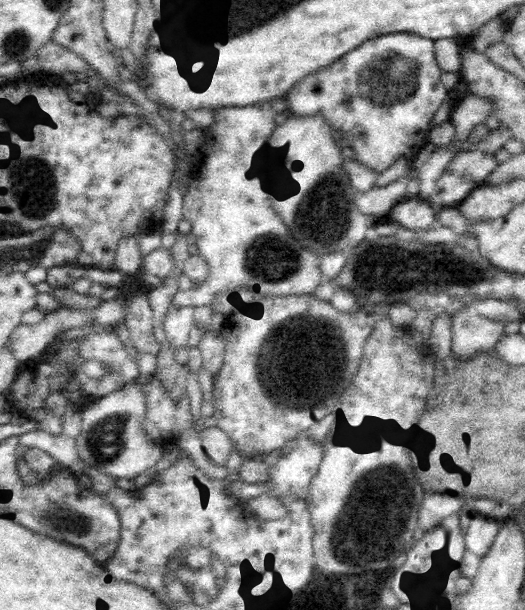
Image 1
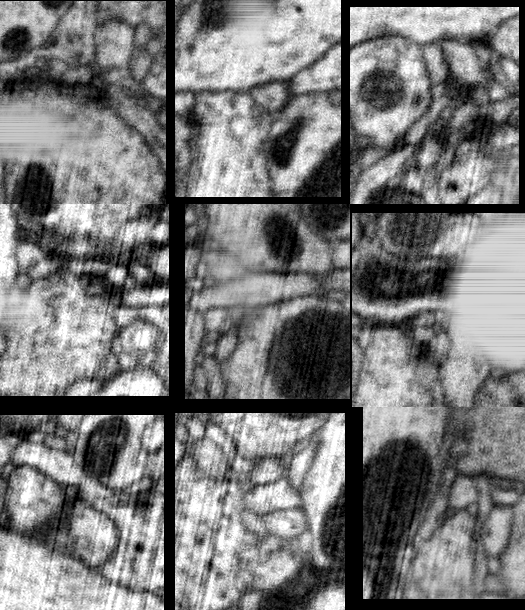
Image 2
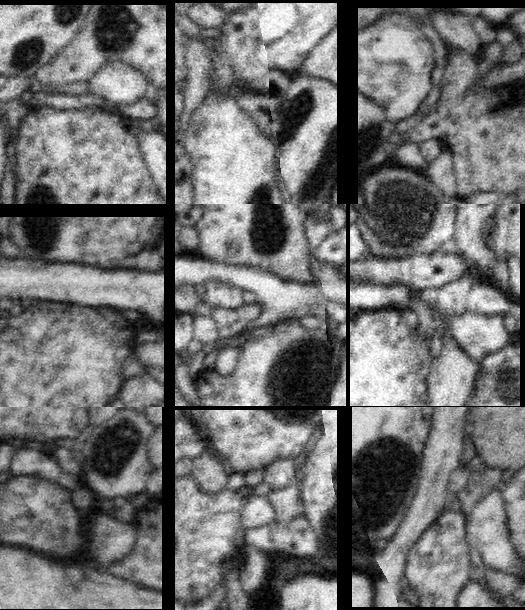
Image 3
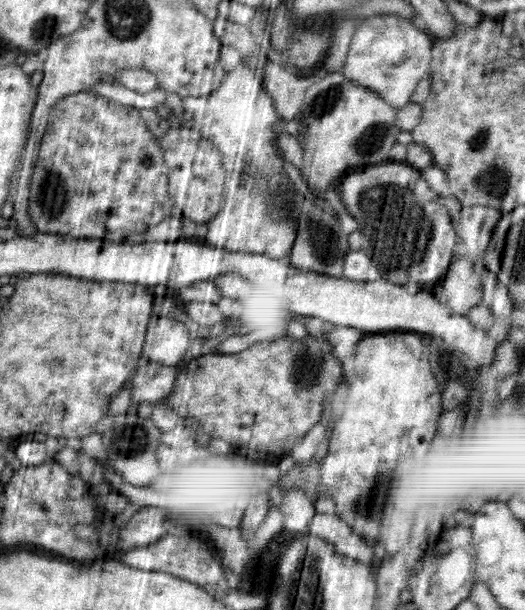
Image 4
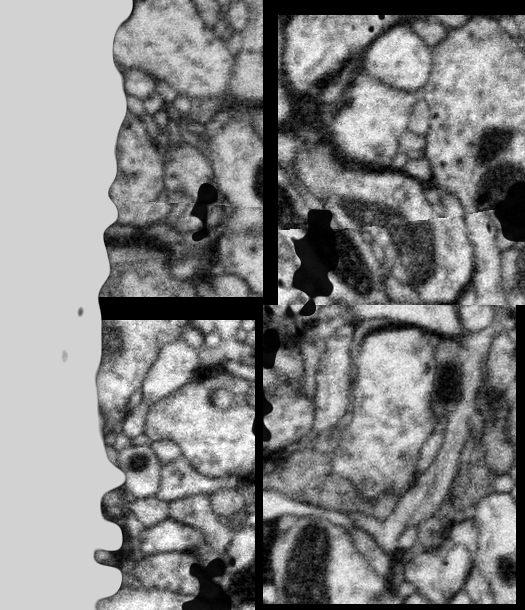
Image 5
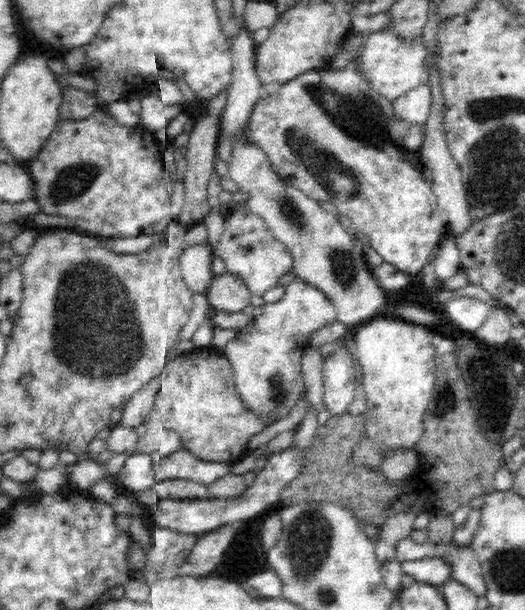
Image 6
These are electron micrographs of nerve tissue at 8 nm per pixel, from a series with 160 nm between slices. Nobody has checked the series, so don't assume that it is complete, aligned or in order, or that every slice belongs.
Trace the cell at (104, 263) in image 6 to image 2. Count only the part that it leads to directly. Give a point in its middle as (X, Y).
(66, 325)

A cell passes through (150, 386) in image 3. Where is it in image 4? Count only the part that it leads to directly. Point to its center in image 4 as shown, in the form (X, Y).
(154, 381)

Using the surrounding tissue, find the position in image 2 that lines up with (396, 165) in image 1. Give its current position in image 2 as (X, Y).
(390, 171)

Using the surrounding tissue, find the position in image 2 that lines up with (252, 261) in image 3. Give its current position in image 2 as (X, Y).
(263, 242)

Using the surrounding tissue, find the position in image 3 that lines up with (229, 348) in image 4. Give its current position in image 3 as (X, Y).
(228, 359)

